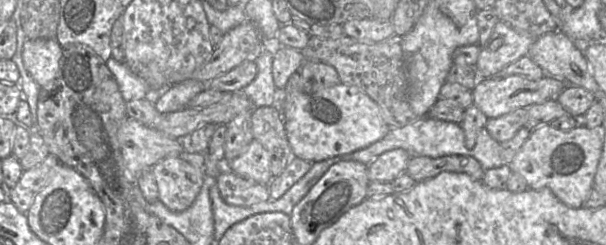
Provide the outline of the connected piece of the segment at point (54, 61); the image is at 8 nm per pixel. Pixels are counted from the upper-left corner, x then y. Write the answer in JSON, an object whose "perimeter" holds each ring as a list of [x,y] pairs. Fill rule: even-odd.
{"perimeter":[[[27,39],[22,56],[26,70],[41,87],[46,87],[59,77],[63,47],[56,39]]]}

